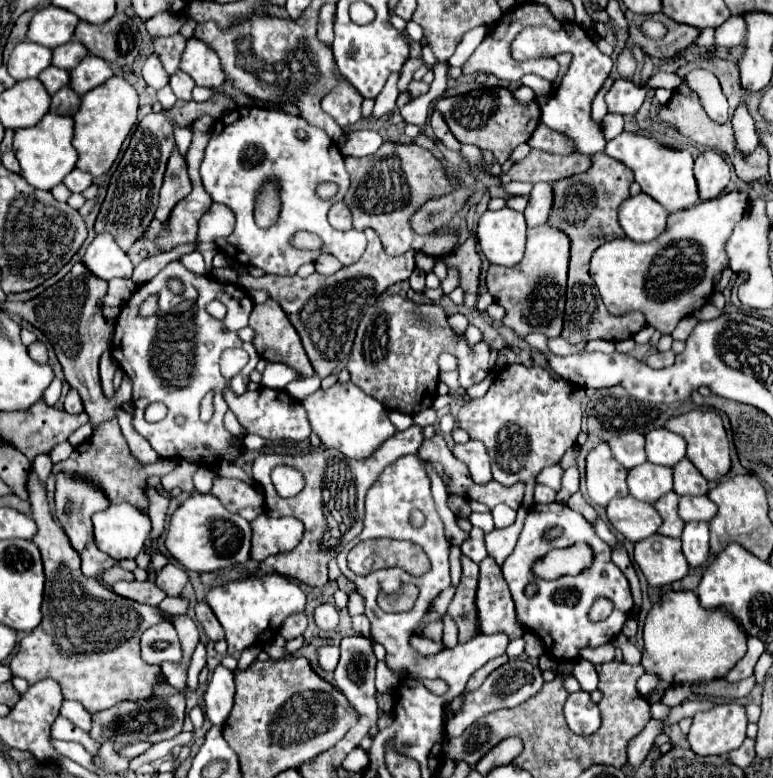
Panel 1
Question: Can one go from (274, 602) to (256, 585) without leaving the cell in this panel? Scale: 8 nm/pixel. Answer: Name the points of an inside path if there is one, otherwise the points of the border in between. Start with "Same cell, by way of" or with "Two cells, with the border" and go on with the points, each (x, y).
Same cell, by way of (272, 606)

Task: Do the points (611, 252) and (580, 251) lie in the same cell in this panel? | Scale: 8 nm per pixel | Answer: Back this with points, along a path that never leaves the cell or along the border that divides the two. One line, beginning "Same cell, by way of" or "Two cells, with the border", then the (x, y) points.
Two cells, with the border (625, 237), (611, 240), (599, 246), (593, 252), (590, 261), (591, 278), (607, 307)

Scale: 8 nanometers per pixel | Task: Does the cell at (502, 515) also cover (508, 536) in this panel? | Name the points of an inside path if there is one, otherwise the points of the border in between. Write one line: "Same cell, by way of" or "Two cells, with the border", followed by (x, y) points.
Two cells, with the border (495, 528), (501, 529), (507, 528), (507, 526), (511, 526), (511, 524), (515, 522), (515, 518), (517, 517), (517, 511)

